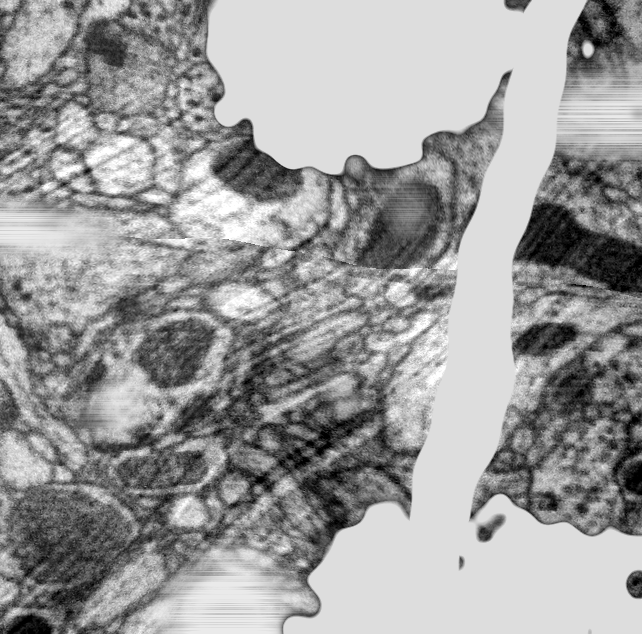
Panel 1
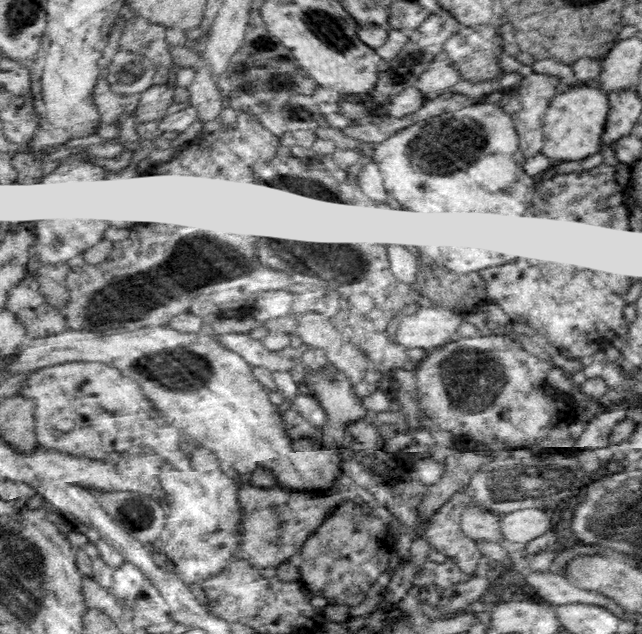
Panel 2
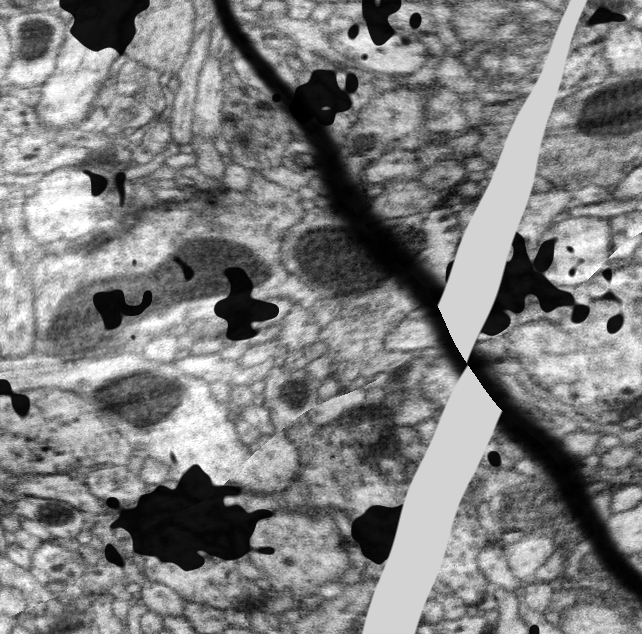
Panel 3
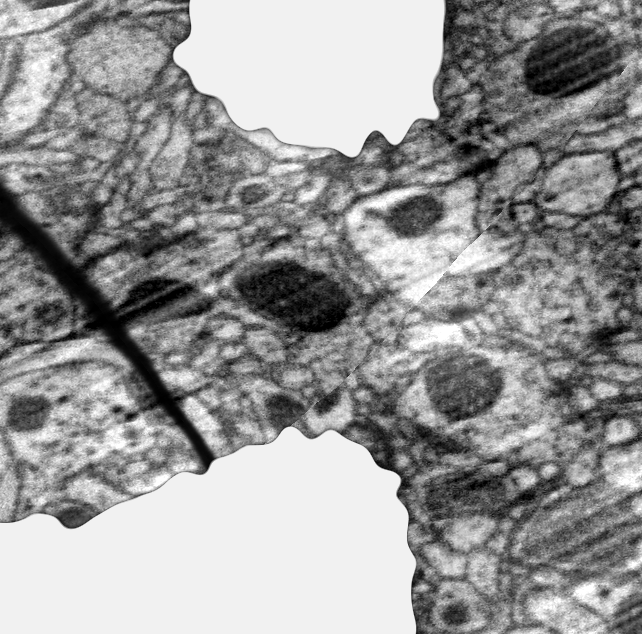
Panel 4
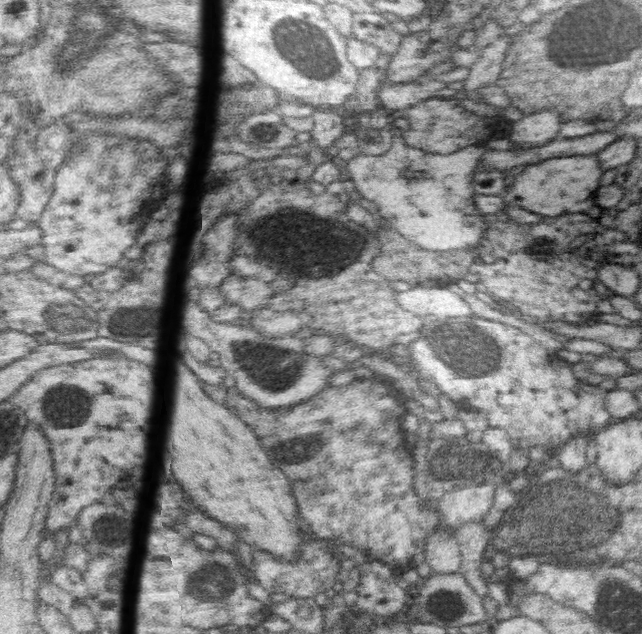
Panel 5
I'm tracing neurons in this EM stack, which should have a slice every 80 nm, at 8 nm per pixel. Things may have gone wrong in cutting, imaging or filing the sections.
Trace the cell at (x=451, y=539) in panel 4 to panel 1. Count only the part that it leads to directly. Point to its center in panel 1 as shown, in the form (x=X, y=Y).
(x=186, y=512)

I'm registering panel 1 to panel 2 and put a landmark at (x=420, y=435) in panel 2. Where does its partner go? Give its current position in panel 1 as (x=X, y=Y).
(x=225, y=404)

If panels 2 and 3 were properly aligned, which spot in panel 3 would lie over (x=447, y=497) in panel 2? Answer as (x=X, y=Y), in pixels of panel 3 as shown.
(x=462, y=522)

